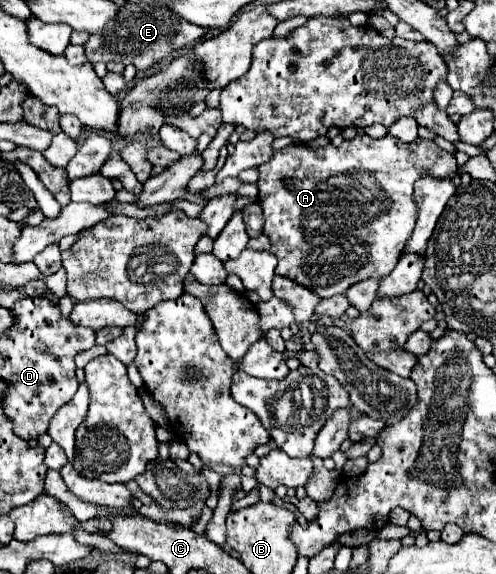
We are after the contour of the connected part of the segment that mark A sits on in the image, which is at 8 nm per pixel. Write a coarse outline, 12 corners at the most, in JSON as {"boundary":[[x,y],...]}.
{"boundary":[[358,134],[260,166],[276,274],[322,300],[388,276],[432,140]]}

